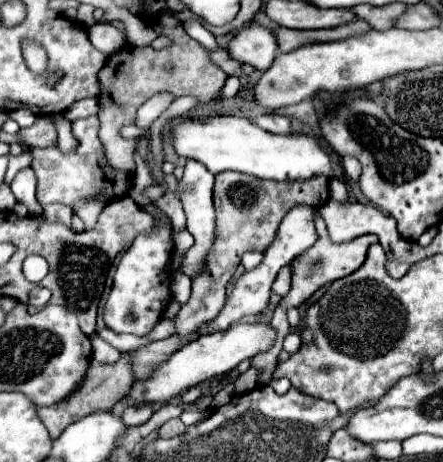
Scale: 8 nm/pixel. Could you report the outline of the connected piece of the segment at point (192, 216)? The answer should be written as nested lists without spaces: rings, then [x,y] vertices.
[[[193,159],[187,161],[185,165],[185,175],[177,185],[177,197],[183,205],[183,211],[187,215],[187,231],[195,237],[195,245],[185,253],[185,273],[189,277],[193,277],[207,251],[211,249],[211,239],[213,239],[213,229],[215,229],[215,209],[213,209],[213,179],[215,175],[211,175],[211,171],[207,171],[207,167],[203,167],[201,163],[195,163]]]

